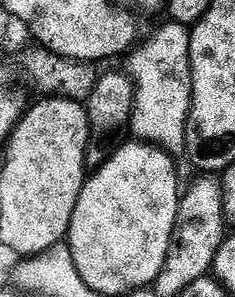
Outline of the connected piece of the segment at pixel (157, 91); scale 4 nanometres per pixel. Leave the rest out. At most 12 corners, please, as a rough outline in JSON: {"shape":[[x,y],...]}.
{"shape":[[191,29],[130,54],[138,140],[175,155],[191,114]]}

